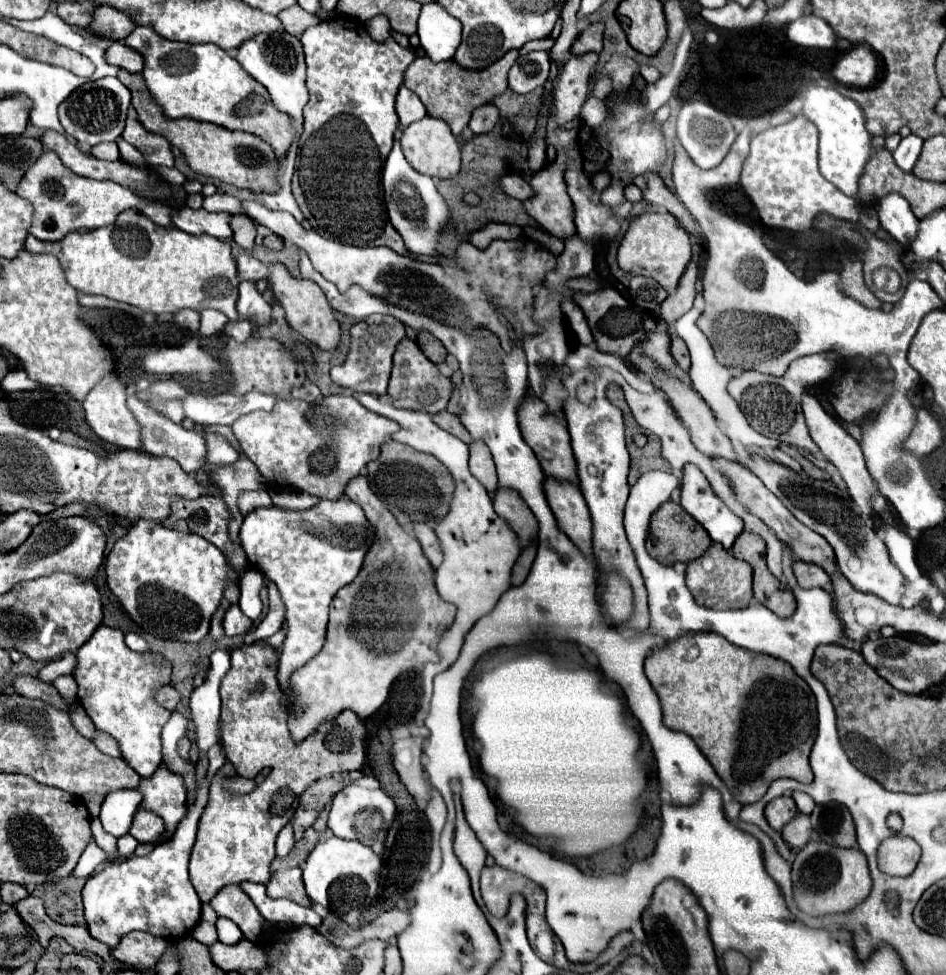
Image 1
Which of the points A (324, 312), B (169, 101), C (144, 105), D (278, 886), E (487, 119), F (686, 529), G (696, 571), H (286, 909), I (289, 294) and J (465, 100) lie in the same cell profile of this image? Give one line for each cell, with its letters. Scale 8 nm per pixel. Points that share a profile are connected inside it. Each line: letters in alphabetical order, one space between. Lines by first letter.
A I
B
C
D
E
F
G
H
J

